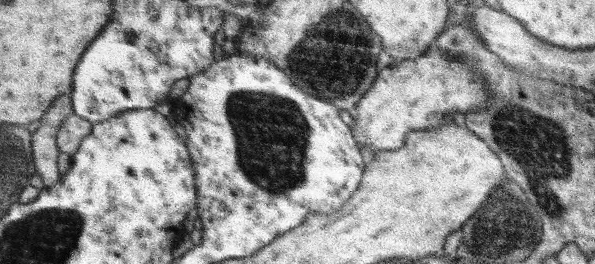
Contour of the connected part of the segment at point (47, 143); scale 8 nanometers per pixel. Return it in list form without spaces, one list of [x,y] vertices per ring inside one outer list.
[[[73,94],[60,96],[53,108],[44,115],[41,127],[34,133],[35,162],[46,188],[58,185],[64,179],[58,166],[61,152],[59,134],[68,117],[74,113]]]

